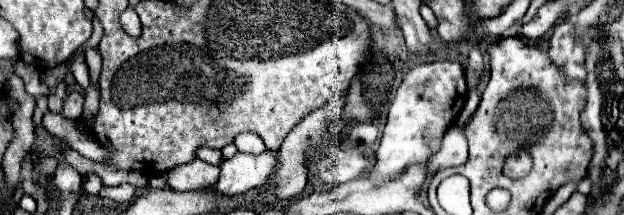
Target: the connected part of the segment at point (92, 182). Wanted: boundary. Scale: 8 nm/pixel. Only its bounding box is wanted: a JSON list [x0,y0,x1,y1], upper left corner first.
[83,174,103,194]

